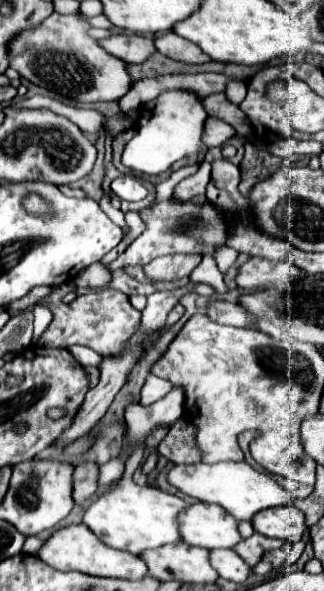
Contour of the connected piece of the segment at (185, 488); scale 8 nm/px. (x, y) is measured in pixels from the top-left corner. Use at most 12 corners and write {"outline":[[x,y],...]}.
{"outline":[[249,463],[175,465],[169,483],[239,521],[293,503]]}

